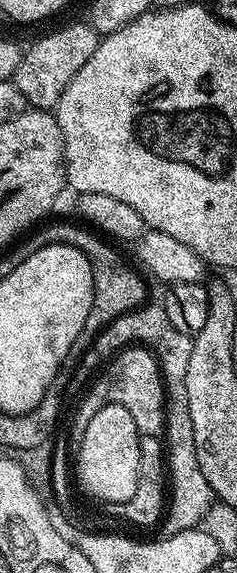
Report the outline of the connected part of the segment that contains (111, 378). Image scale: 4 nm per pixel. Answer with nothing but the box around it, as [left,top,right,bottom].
[73,347,165,439]

